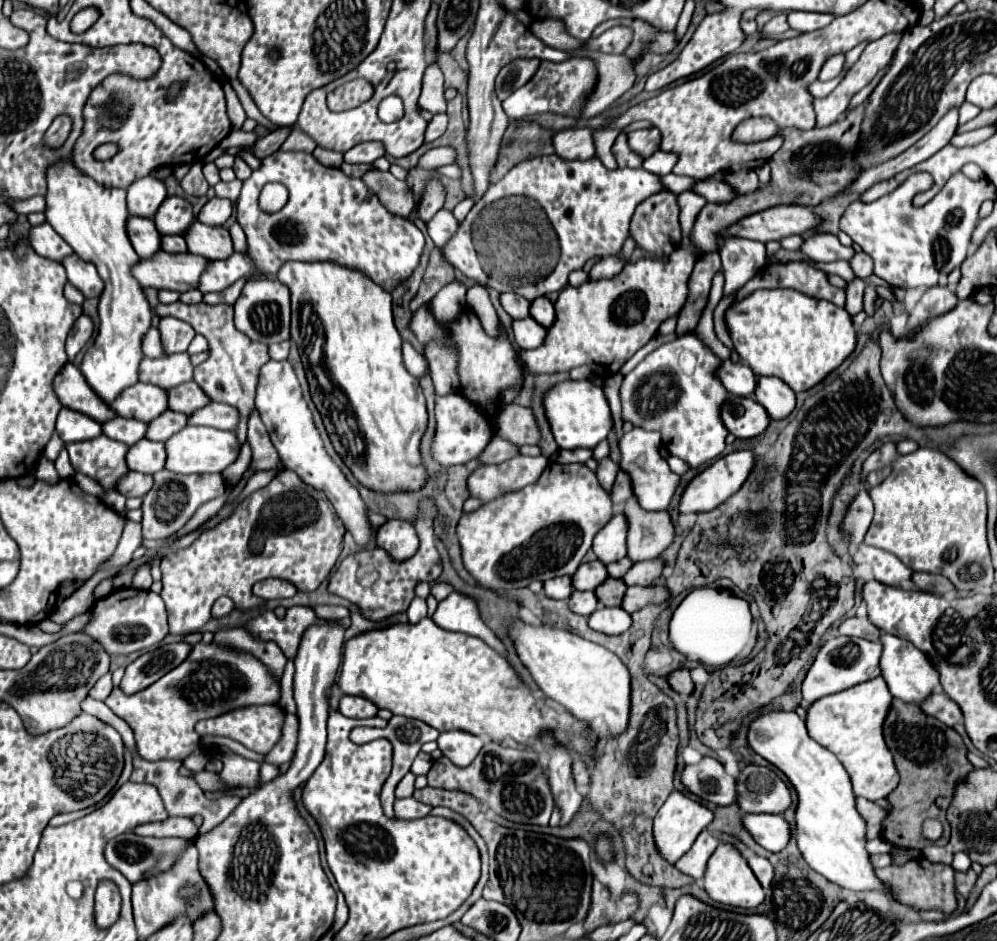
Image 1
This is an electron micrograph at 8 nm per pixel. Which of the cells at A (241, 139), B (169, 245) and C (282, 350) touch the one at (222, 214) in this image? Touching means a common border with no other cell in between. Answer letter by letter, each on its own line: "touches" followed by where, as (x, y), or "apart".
A: apart
B: apart
C: apart

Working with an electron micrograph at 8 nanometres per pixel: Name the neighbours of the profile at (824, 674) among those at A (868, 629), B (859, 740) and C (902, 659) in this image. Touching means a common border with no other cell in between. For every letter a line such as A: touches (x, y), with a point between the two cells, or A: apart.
A: touches (857, 636)
B: touches (845, 689)
C: touches (879, 656)

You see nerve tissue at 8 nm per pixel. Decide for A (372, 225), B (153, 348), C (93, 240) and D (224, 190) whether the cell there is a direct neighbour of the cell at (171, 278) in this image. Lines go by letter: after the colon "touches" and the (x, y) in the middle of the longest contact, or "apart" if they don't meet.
A: touches (202, 274)
B: apart
C: touches (134, 275)
D: apart

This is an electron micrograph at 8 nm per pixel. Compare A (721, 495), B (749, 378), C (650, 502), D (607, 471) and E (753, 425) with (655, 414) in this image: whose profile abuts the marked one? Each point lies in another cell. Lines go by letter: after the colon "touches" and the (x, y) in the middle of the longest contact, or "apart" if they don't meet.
A: touches (711, 462)
B: touches (720, 380)
C: touches (651, 430)
D: apart
E: touches (721, 417)

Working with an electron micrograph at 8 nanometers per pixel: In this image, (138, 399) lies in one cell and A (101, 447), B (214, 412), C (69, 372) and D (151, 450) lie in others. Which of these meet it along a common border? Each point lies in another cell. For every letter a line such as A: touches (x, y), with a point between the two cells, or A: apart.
A: apart
B: apart
C: touches (114, 410)
D: apart

